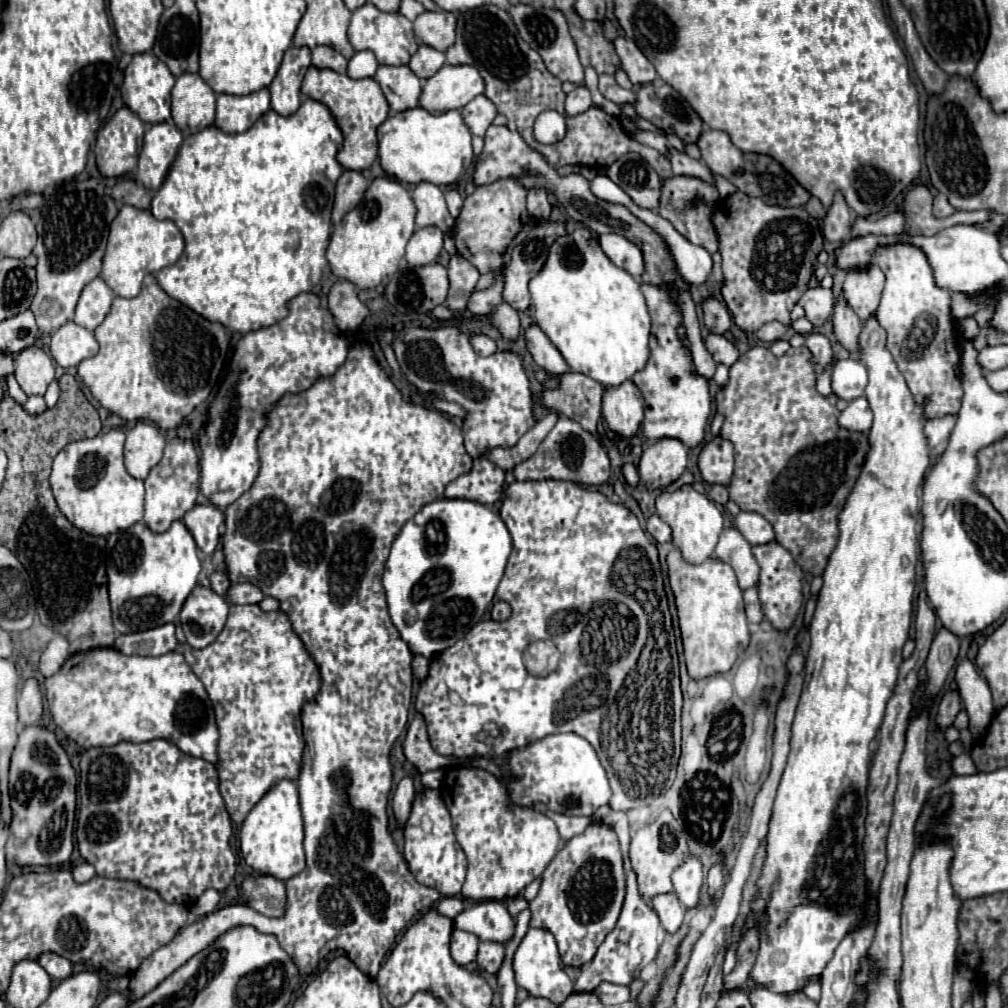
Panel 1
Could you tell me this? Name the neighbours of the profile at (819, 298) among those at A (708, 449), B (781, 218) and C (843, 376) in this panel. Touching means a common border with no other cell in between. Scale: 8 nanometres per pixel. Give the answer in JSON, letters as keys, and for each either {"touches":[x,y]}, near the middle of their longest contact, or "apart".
{"A":"apart","B":{"touches":[803,294]},"C":"apart"}

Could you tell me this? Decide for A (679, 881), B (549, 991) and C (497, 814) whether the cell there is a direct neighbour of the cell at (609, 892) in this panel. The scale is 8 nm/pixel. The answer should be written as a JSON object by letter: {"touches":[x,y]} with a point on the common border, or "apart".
{"A":"apart","B":{"touches":[555,941]},"C":{"touches":[552,859]}}

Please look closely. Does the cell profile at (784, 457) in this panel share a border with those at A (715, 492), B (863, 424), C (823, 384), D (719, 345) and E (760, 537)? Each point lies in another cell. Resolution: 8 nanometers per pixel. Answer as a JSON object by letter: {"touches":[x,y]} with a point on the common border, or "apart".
{"A":{"touches":[727,491]},"B":{"touches":[845,427]},"C":{"touches":[817,388]},"D":{"touches":[736,359]},"E":{"touches":[765,519]}}

